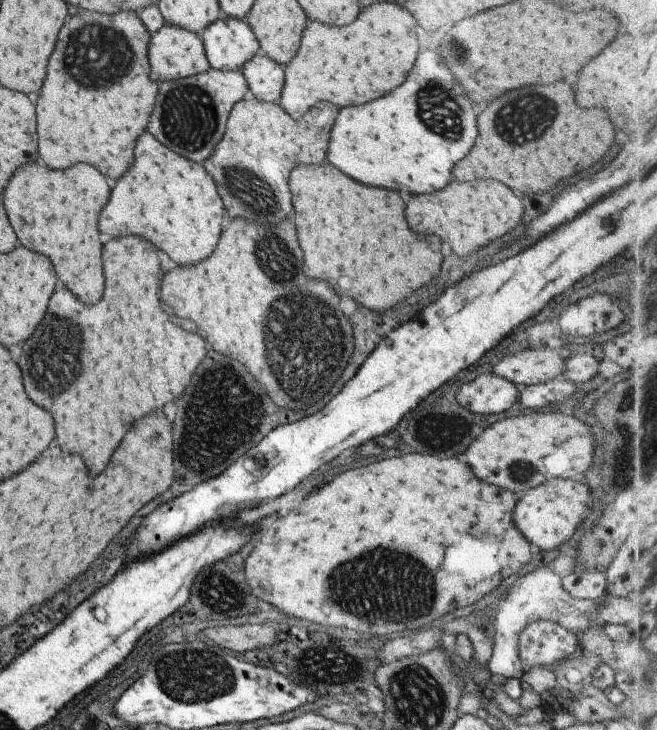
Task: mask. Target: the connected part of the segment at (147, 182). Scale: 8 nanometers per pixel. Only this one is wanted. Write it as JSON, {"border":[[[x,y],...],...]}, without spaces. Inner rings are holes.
{"border":[[[152,134],[140,136],[134,156],[134,166],[114,184],[106,208],[100,212],[100,232],[112,238],[128,234],[144,236],[148,242],[166,252],[168,258],[174,260],[178,266],[190,266],[206,260],[210,252],[214,252],[214,248],[218,246],[224,220],[224,204],[216,192],[216,183],[210,178],[210,174],[200,164],[190,162],[179,154],[172,154],[168,148],[162,148],[162,144],[154,140]]]}

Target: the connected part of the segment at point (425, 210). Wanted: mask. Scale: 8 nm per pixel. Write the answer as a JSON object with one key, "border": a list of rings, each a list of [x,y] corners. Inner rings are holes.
{"border":[[[454,182],[440,192],[410,198],[406,206],[406,220],[416,232],[436,234],[442,242],[448,242],[454,248],[454,254],[466,256],[466,252],[476,252],[478,248],[514,230],[522,220],[522,204],[514,192],[500,182]]]}

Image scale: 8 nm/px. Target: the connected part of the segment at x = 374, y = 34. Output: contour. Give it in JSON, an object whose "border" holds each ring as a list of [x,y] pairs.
{"border":[[[390,2],[366,8],[356,22],[342,30],[310,22],[296,58],[284,67],[286,82],[278,104],[282,104],[292,118],[300,118],[318,102],[330,102],[338,108],[372,102],[406,80],[416,54],[416,22],[410,12]]]}

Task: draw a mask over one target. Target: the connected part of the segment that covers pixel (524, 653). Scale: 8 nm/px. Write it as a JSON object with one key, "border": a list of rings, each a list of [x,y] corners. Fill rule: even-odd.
{"border":[[[538,620],[519,634],[519,657],[525,670],[552,667],[582,650],[580,637],[554,621]]]}

